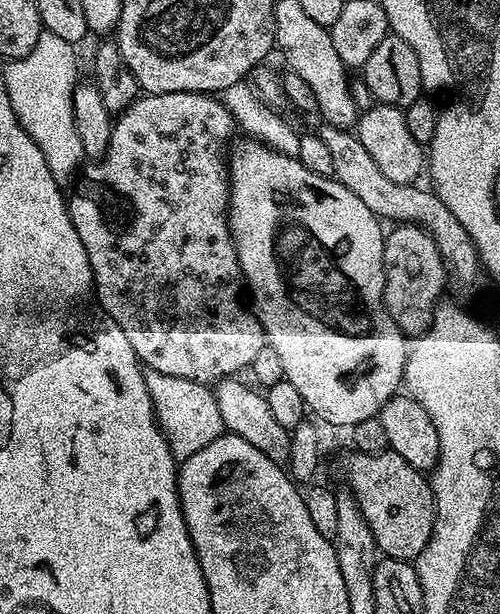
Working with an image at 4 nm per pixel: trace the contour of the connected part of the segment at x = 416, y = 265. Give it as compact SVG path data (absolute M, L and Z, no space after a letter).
M396 225L391 229L384 241L384 304L405 337L419 337L432 328L440 294L444 287L446 291L444 259L423 226Z

